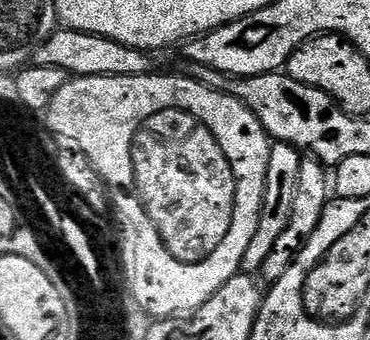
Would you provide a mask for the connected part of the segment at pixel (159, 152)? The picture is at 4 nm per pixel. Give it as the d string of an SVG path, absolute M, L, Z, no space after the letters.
M165 109L149 116L137 129L132 159L134 185L141 192L139 202L146 210L147 220L154 223L155 232L161 236L162 245L182 265L203 262L223 242L231 227L235 205L235 173L215 136L191 113L182 109Z

